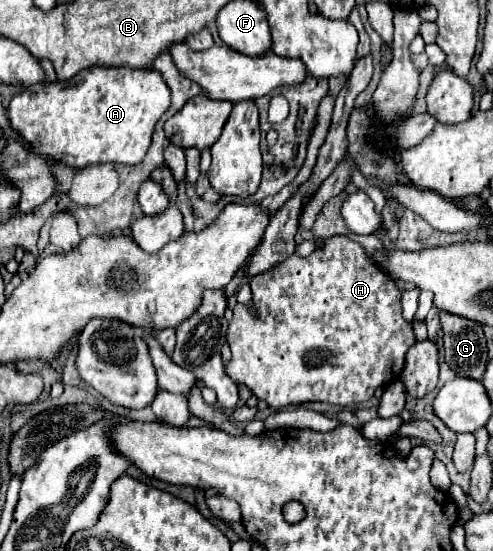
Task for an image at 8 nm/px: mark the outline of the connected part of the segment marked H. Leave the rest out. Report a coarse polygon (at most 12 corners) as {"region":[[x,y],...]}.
{"region":[[344,235],[254,275],[226,373],[276,411],[368,401],[416,343]]}

